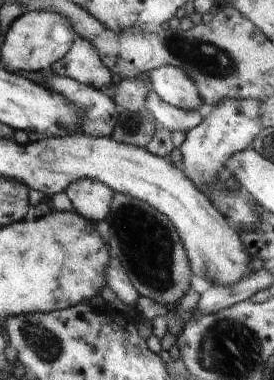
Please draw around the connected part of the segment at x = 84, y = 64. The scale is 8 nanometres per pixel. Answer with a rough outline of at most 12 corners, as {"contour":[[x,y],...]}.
{"contour":[[79,35],[51,71],[101,91],[113,75],[98,48]]}

